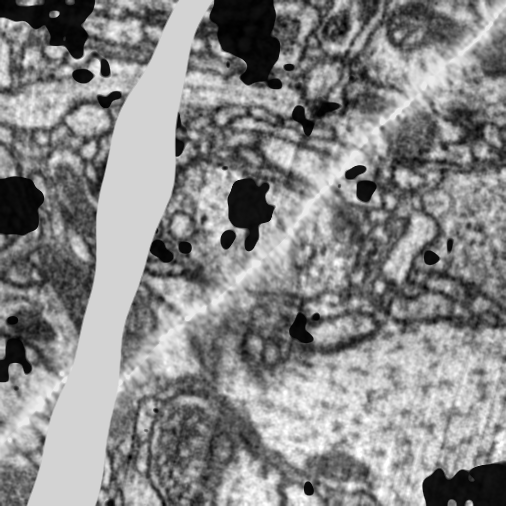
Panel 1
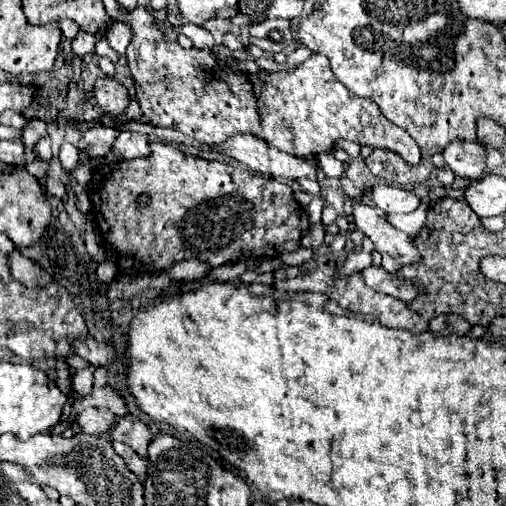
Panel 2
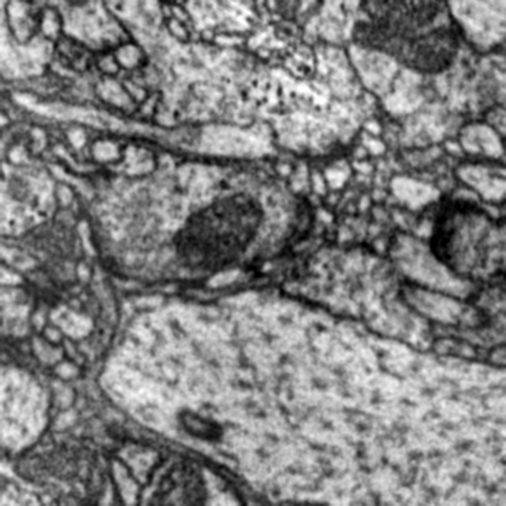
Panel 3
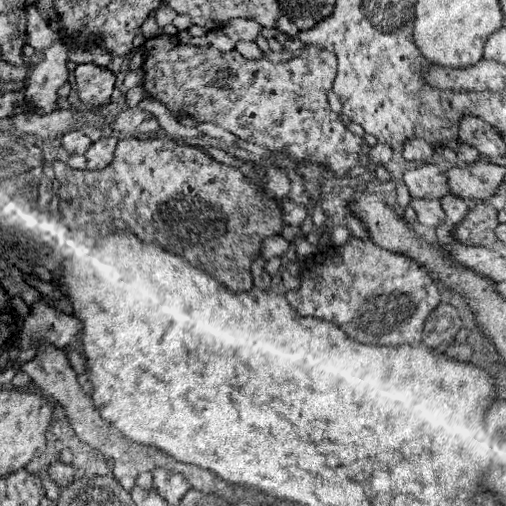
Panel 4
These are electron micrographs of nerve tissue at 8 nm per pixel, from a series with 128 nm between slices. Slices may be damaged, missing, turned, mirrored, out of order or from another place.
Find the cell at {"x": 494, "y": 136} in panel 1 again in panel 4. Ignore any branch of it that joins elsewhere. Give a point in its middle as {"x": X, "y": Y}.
{"x": 466, "y": 154}

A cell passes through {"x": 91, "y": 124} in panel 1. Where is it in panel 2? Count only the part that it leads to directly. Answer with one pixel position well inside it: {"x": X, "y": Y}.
{"x": 113, "y": 96}

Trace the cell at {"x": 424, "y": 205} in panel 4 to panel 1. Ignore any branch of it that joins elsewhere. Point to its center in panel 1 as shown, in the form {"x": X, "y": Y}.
{"x": 408, "y": 179}

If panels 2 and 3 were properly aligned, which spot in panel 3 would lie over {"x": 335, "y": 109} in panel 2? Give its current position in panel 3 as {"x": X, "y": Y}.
{"x": 342, "y": 101}

